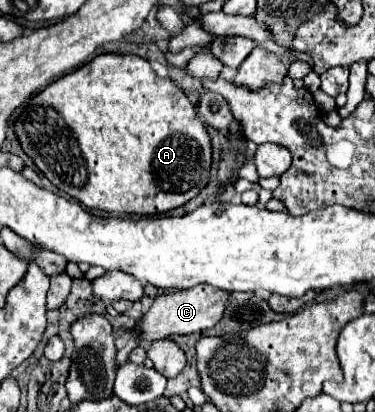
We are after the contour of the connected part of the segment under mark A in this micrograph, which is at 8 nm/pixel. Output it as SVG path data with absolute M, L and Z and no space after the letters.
M100 55L90 63L82 65L74 73L68 73L48 85L42 93L38 93L24 113L16 121L16 135L22 143L26 155L36 163L36 167L66 195L78 199L88 209L102 209L110 213L124 213L124 215L158 215L170 209L182 207L190 199L194 199L210 181L210 167L212 167L212 143L206 125L198 119L198 109L188 101L184 91L170 81L168 77L156 75L150 63L138 55Z

